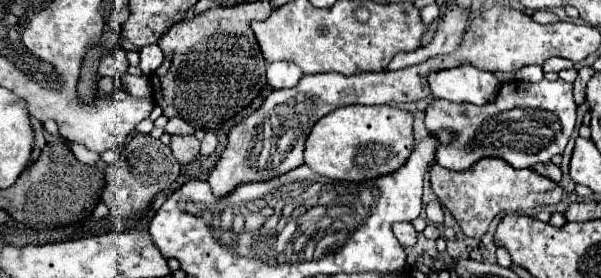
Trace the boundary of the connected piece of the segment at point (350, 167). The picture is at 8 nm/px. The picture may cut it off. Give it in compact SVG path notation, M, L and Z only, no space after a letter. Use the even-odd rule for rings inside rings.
M345 106L337 108L331 114L323 116L307 136L305 144L305 164L331 180L375 180L385 174L393 174L409 160L415 146L415 132L413 132L413 114L395 108L395 106Z

